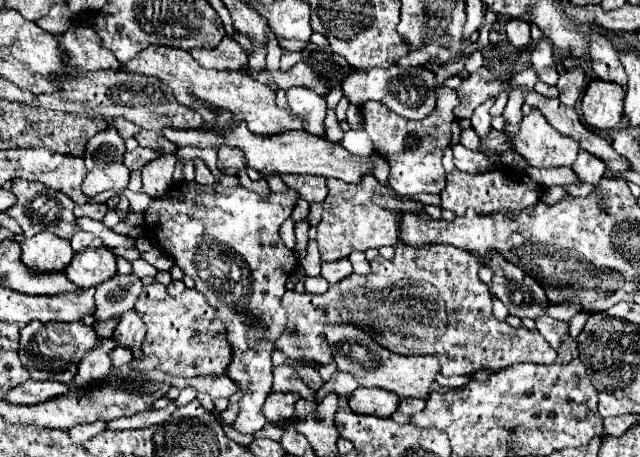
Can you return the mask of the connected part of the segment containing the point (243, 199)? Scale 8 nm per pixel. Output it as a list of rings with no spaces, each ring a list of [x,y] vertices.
[[[197,181],[173,183],[171,189],[155,199],[145,211],[145,229],[151,231],[151,223],[155,223],[155,239],[157,245],[173,255],[175,263],[195,281],[195,289],[203,293],[211,307],[215,307],[217,315],[227,327],[227,339],[233,345],[233,363],[227,369],[227,375],[239,385],[243,397],[239,401],[239,415],[233,423],[233,429],[239,433],[257,433],[267,423],[261,407],[271,393],[271,353],[273,343],[285,331],[287,315],[281,307],[281,295],[285,293],[285,281],[297,269],[297,257],[289,251],[279,239],[281,223],[291,215],[299,193],[289,189],[287,193],[271,193],[269,199],[261,199],[257,193],[237,187],[223,187],[219,183],[199,185]]]

